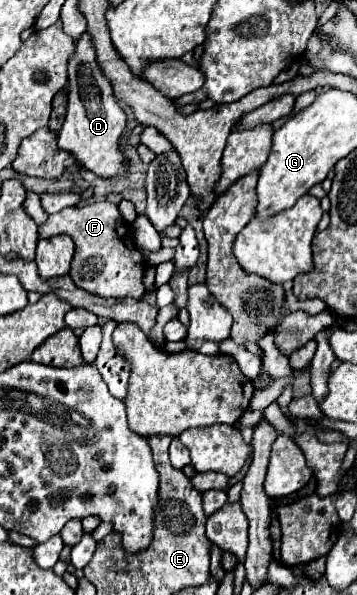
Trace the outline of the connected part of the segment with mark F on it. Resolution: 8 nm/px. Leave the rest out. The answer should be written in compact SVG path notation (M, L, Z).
M102 201L102 203L62 209L60 213L50 215L48 221L38 229L38 233L40 237L52 237L60 233L72 237L72 241L76 243L76 255L72 259L70 277L76 283L76 287L104 299L110 297L142 299L144 297L146 293L146 287L142 283L144 259L132 241L130 225L122 219L114 203Z

